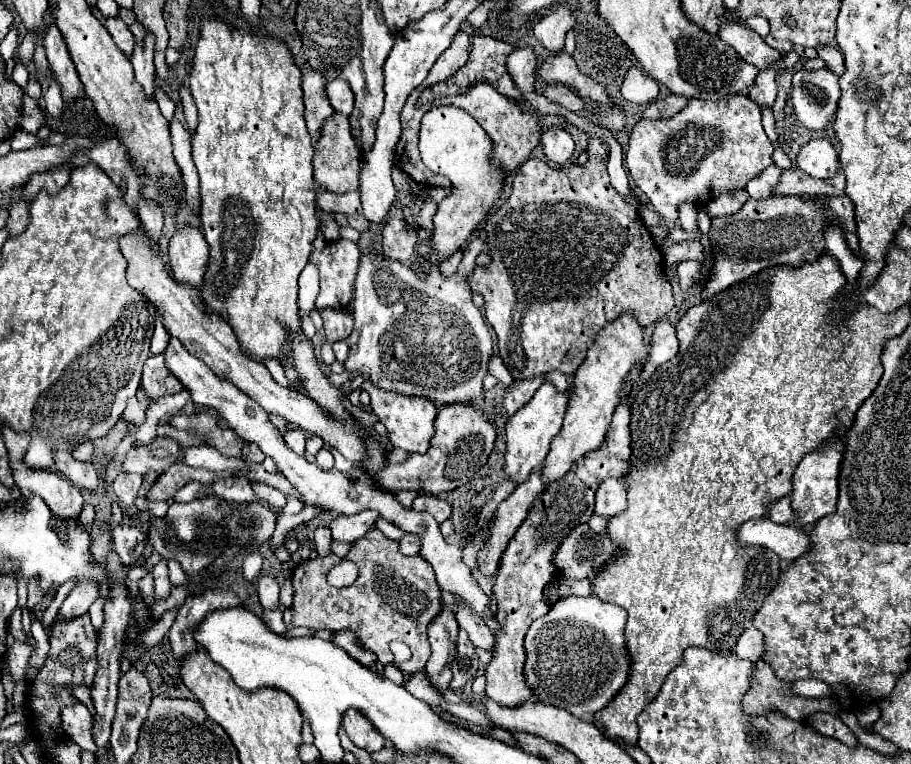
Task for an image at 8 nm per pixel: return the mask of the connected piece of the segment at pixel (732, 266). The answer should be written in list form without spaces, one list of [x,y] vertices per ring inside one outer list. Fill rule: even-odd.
[[[772,196],[766,200],[748,200],[736,214],[714,218],[712,230],[708,234],[714,252],[714,272],[704,288],[704,296],[714,296],[728,286],[746,280],[760,270],[772,266],[802,266],[806,262],[816,262],[826,250],[824,230],[836,224],[842,230],[848,248],[860,256],[854,206],[848,196],[832,198],[798,198],[798,196]]]

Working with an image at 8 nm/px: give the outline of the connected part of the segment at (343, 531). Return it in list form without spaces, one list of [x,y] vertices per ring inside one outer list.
[[[364,510],[360,514],[344,516],[344,518],[338,516],[336,520],[330,522],[332,538],[342,540],[342,542],[356,542],[376,524],[378,518],[380,518],[380,514],[376,514],[376,510]]]

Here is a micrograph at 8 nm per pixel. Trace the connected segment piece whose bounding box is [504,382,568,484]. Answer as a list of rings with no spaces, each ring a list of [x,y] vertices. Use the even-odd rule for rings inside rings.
[[[550,382],[542,384],[532,400],[522,406],[508,422],[506,422],[506,456],[504,456],[504,474],[514,484],[522,484],[528,480],[534,466],[540,466],[550,452],[552,438],[562,428],[562,418],[566,414],[568,392],[560,394]]]

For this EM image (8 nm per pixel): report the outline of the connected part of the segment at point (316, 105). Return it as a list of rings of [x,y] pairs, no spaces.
[[[306,72],[302,76],[302,90],[304,90],[304,106],[306,106],[306,124],[312,136],[314,146],[318,144],[320,132],[322,132],[322,122],[326,122],[328,116],[334,114],[326,90],[324,90],[324,76],[318,72]]]

